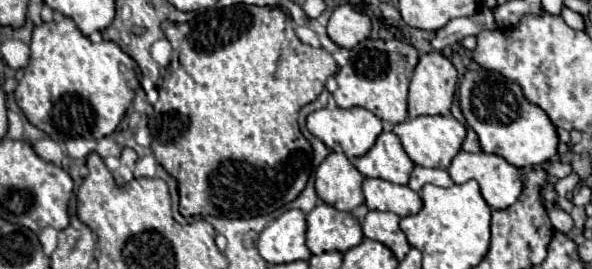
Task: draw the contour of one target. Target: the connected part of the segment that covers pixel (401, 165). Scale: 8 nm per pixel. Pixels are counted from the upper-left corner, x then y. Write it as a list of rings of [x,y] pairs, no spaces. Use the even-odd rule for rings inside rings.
[[[384,131],[366,155],[352,159],[352,165],[364,177],[378,177],[396,185],[406,185],[414,167],[412,159],[402,149],[400,139],[392,131]]]

